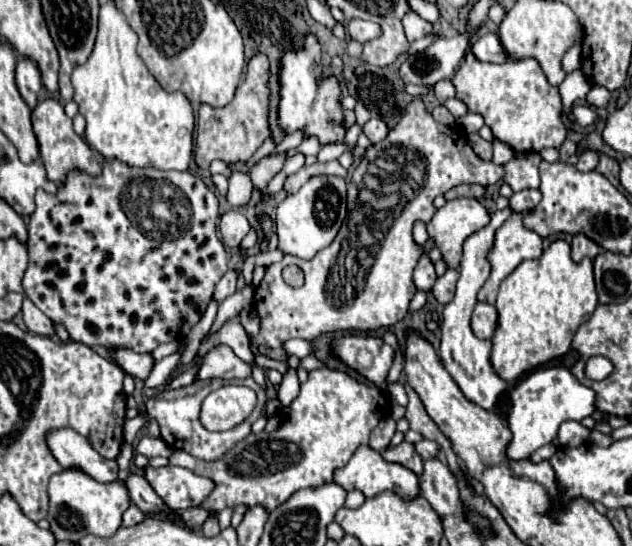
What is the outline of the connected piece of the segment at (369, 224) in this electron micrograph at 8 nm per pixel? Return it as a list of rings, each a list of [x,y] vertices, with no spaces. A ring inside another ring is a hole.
[[[417,98],[407,106],[407,112],[401,116],[399,124],[387,134],[385,140],[371,144],[355,168],[351,182],[347,184],[347,220],[343,222],[341,230],[337,232],[335,240],[315,254],[311,260],[301,260],[297,256],[285,256],[281,262],[271,264],[265,268],[265,276],[255,290],[253,308],[261,320],[261,328],[257,336],[251,336],[251,344],[257,346],[259,354],[285,362],[289,354],[285,352],[283,344],[291,338],[319,338],[325,332],[377,332],[381,328],[395,326],[403,320],[409,312],[409,302],[417,292],[413,284],[413,268],[419,260],[419,246],[413,240],[413,224],[415,220],[429,222],[435,214],[433,198],[437,194],[445,194],[453,186],[459,184],[481,184],[491,186],[501,178],[519,192],[525,188],[539,188],[539,172],[537,166],[541,156],[531,152],[527,158],[513,158],[505,166],[495,166],[493,162],[483,162],[469,146],[465,134],[457,128],[443,126],[435,122],[435,118],[425,110],[423,100]],[[287,264],[297,264],[305,272],[305,284],[301,288],[291,288],[281,278],[281,270]]]

